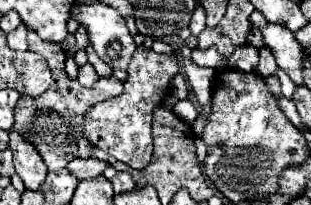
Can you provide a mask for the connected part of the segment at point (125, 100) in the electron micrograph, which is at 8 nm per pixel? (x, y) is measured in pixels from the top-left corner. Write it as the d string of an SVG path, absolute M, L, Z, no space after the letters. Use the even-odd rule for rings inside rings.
M137 46L129 66L127 66L127 82L125 90L117 98L107 98L95 106L91 106L83 116L83 136L97 148L107 150L119 162L143 170L151 162L153 154L153 138L151 138L151 112L163 104L171 80L179 72L179 62L171 54L155 54L151 48Z

